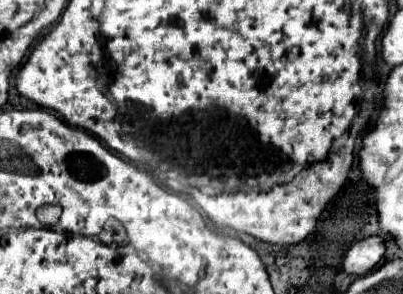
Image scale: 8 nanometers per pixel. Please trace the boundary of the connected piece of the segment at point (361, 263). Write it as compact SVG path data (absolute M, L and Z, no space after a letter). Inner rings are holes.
M367 237L351 245L351 249L345 253L343 269L351 275L365 275L369 273L383 257L385 245L381 237Z

